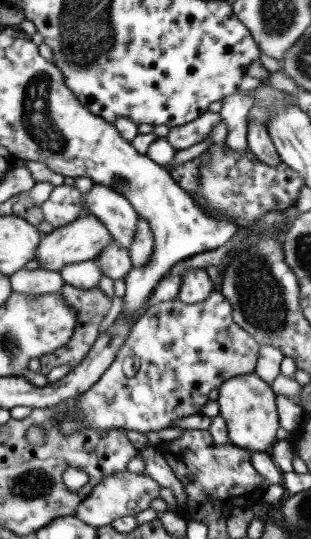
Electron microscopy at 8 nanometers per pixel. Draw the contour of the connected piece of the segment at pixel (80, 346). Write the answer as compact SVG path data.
M65 284L59 290L59 293L63 296L65 304L77 312L77 323L71 339L63 347L57 348L53 353L45 354L40 358L40 366L42 366L40 373L43 375L47 375L53 368L62 366L63 364L69 364L69 368L72 369L78 366L92 348L94 341L99 337L100 324L102 324L102 320L106 318L108 310L112 306L111 298L107 297L99 287L84 290L76 288L71 284Z

